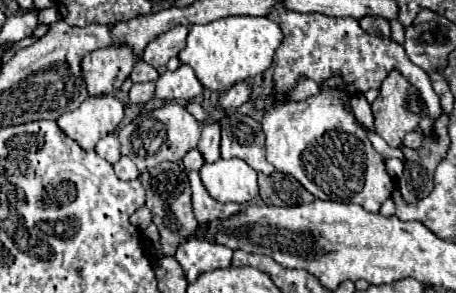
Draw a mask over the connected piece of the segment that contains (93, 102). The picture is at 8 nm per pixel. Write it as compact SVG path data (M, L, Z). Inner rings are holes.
M115 95L87 97L75 111L57 119L59 129L79 143L81 149L91 151L95 143L113 133L123 119L123 105Z

